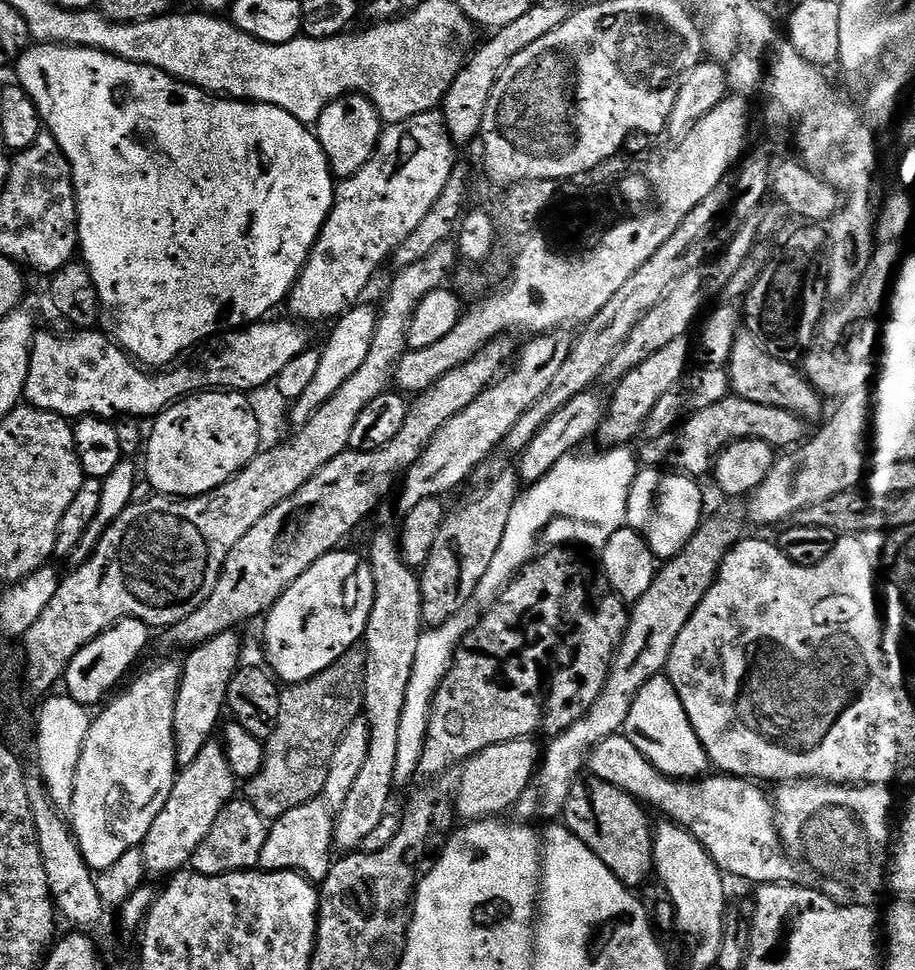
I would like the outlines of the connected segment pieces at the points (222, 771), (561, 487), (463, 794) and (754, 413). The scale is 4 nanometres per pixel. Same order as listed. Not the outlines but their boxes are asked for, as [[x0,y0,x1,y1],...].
[[140,738,238,877],[476,446,638,597],[456,739,542,821],[638,394,801,478]]

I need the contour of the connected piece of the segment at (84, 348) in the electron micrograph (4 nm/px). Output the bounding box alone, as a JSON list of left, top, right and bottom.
[24,319,310,418]

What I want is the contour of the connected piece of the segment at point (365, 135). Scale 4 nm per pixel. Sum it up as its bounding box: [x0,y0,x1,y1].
[314,94,382,178]

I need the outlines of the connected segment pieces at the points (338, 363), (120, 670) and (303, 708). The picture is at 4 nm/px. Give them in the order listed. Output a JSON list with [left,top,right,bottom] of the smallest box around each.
[[290,302,378,425],[62,620,150,706],[243,650,364,822]]

